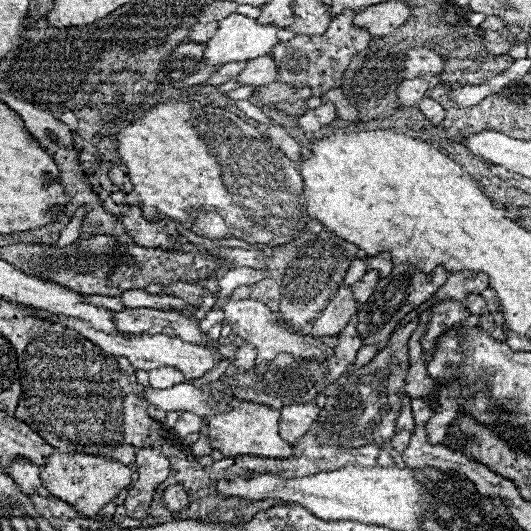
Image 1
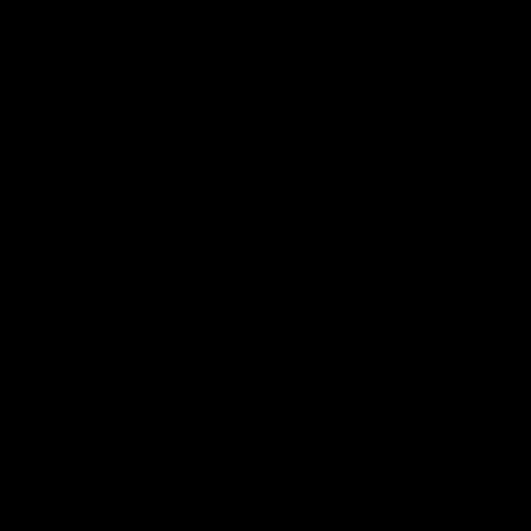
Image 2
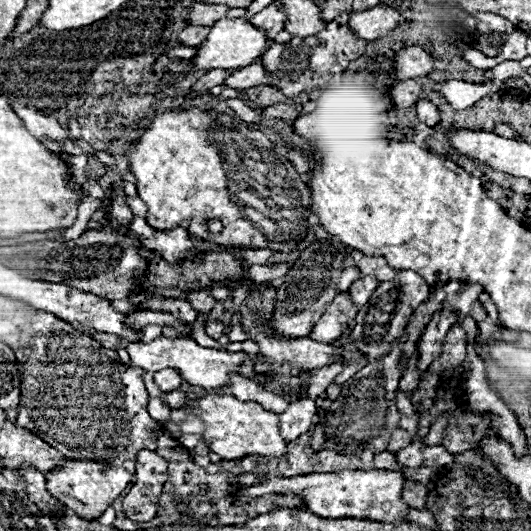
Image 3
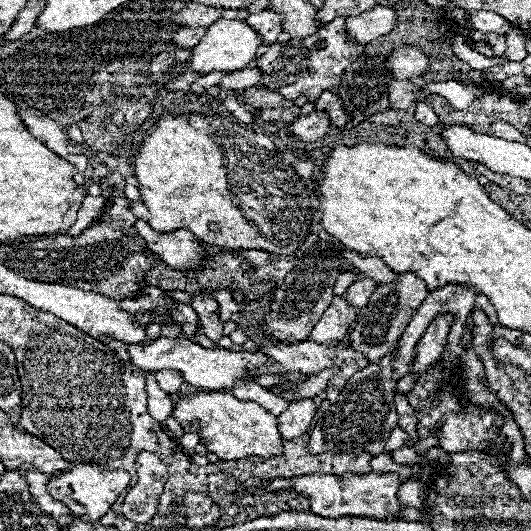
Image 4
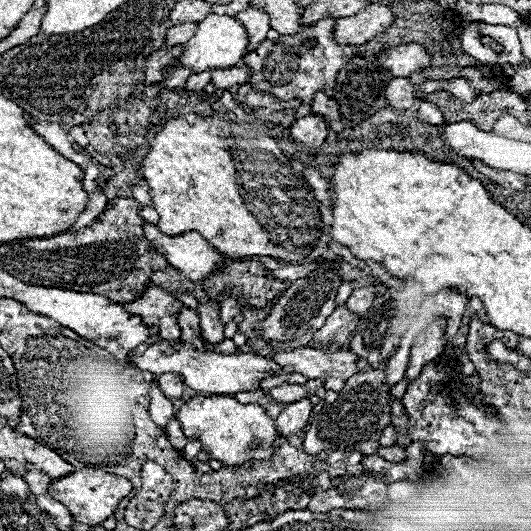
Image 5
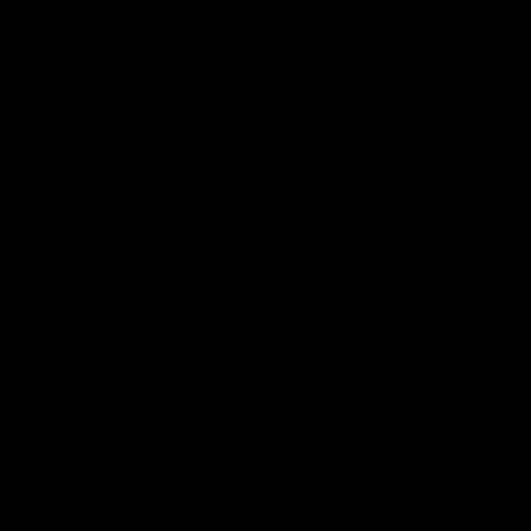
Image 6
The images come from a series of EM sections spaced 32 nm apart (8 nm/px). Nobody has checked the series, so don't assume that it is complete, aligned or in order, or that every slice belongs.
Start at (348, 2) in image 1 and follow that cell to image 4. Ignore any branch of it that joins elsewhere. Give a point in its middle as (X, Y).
(352, 4)

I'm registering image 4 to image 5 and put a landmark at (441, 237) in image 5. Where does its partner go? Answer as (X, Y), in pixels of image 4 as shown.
(442, 236)

